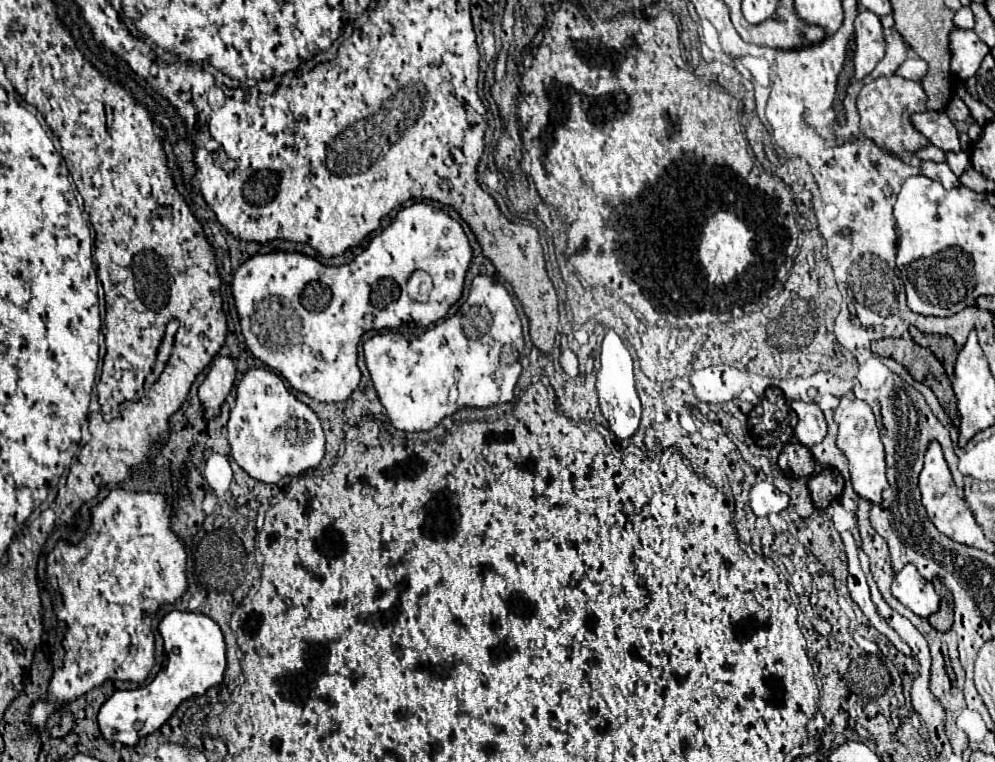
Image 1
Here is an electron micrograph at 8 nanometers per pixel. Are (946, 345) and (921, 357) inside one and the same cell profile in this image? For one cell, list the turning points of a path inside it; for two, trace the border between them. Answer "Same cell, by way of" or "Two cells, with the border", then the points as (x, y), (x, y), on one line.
Two cells, with the border (908, 336), (912, 337), (916, 344), (929, 348), (934, 353), (934, 356), (944, 365), (946, 374), (950, 377)

